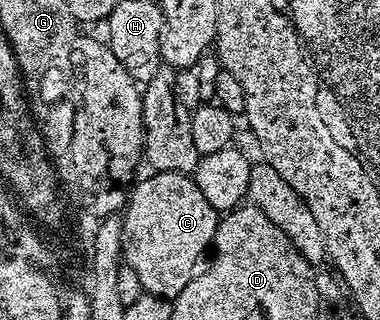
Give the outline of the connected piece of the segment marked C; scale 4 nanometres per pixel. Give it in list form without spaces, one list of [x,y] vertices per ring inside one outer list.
[[[158,171],[150,176],[150,179],[136,184],[139,202],[128,200],[133,211],[126,207],[123,211],[129,219],[129,234],[123,242],[123,259],[128,267],[135,269],[142,292],[172,301],[195,278],[197,262],[216,240],[219,215],[190,176],[174,171]]]

